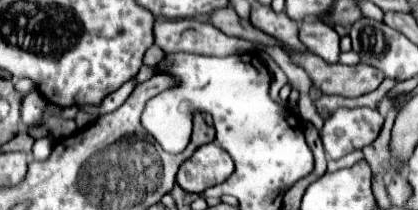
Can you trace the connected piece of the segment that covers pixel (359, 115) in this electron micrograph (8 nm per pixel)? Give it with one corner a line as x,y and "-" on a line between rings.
337,109
321,129
323,147
329,159
339,159
353,149
363,149
381,131
385,117
377,109

